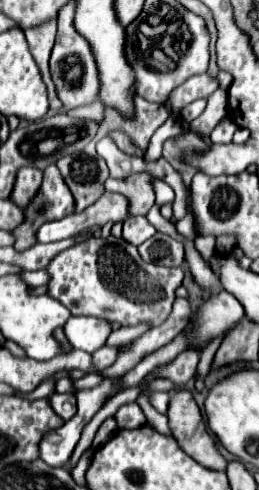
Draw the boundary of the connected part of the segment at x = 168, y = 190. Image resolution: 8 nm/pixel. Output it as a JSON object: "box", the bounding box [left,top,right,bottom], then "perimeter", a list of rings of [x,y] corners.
{"box":[152,179,174,205],"perimeter":[[[154,179],[152,189],[154,189],[154,195],[156,195],[156,205],[164,205],[168,201],[174,201],[174,191],[168,183],[164,183],[160,179]]]}

